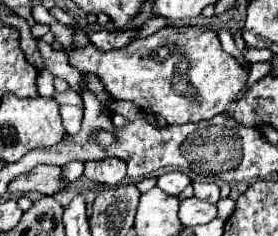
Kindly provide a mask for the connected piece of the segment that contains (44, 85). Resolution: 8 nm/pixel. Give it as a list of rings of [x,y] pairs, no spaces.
[[[41,70],[39,72],[39,94],[43,98],[49,98],[55,94],[55,86],[53,86],[53,74],[49,74],[47,70]]]

